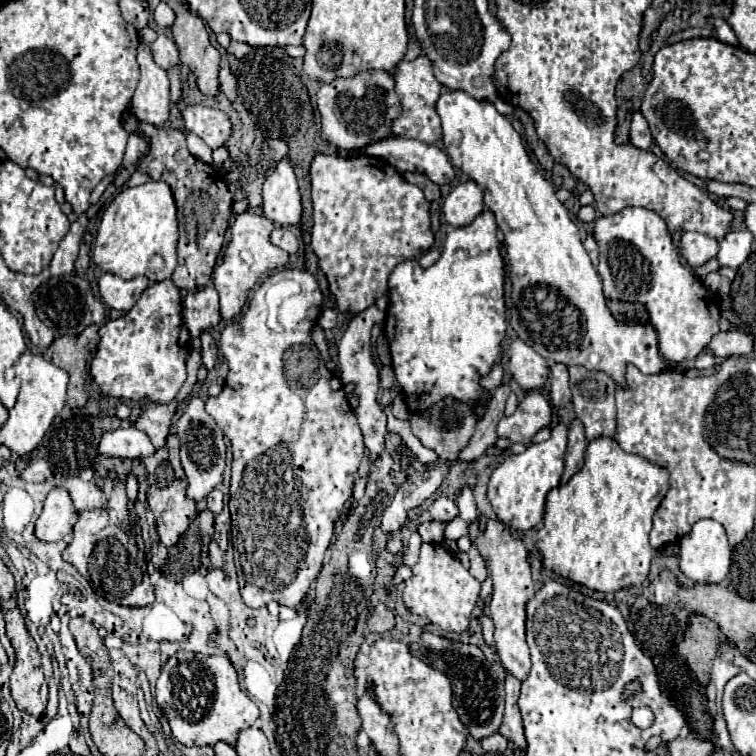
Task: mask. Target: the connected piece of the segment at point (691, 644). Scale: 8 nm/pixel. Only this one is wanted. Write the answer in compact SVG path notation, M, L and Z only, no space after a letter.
M693 614L687 620L685 638L676 645L676 653L683 656L701 686L707 686L709 682L711 660L717 656L719 638L721 630L715 622L711 622L707 616Z

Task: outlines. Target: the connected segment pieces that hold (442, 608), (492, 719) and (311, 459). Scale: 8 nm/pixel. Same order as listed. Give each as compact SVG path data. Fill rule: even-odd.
M425 542L421 546L421 558L413 566L413 572L415 572L413 578L405 580L405 590L403 590L405 606L419 616L427 616L433 624L439 624L447 632L467 630L481 584L469 574L469 570L461 566L455 554L443 548L441 544Z
M429 630L421 632L419 650L421 650L421 660L425 660L429 666L433 666L435 670L439 670L451 678L453 706L459 714L459 720L469 730L469 736L473 736L475 740L483 740L483 738L499 732L501 718L503 718L503 706L505 706L503 670L499 674L499 666L495 662L489 662L479 646L435 636Z
M281 270L273 276L269 276L253 294L247 312L241 316L241 322L235 324L227 324L221 332L219 338L219 352L223 354L223 358L229 364L229 376L225 380L223 392L215 398L209 398L205 402L205 410L213 416L213 420L217 422L217 426L225 432L225 436L231 440L231 448L233 448L233 476L231 476L231 500L229 500L229 510L231 510L231 520L233 526L237 528L241 540L243 540L243 550L245 550L245 564L243 570L239 570L239 588L243 594L243 600L247 606L251 608L261 608L267 602L275 600L283 606L289 608L299 608L311 582L317 578L321 566L323 566L323 556L325 550L333 538L333 526L335 520L341 516L341 510L345 506L345 502L351 498L353 494L353 482L355 482L355 472L359 468L359 462L363 460L365 454L365 446L363 446L363 436L359 430L359 424L355 420L355 412L351 410L345 392L343 392L343 384L339 382L339 378L333 378L333 374L327 370L325 362L319 358L317 348L313 346L311 340L311 328L315 326L317 318L321 312L321 290L317 280L307 272L307 270Z

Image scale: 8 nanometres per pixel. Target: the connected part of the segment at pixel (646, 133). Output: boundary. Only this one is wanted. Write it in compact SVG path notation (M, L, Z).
M639 110L633 114L633 120L631 120L631 144L641 148L641 150L647 150L653 144L649 124L647 124L647 120L643 118L643 114Z

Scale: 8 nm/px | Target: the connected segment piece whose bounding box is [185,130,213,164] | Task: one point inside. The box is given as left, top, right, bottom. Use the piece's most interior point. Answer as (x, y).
(197, 147)

